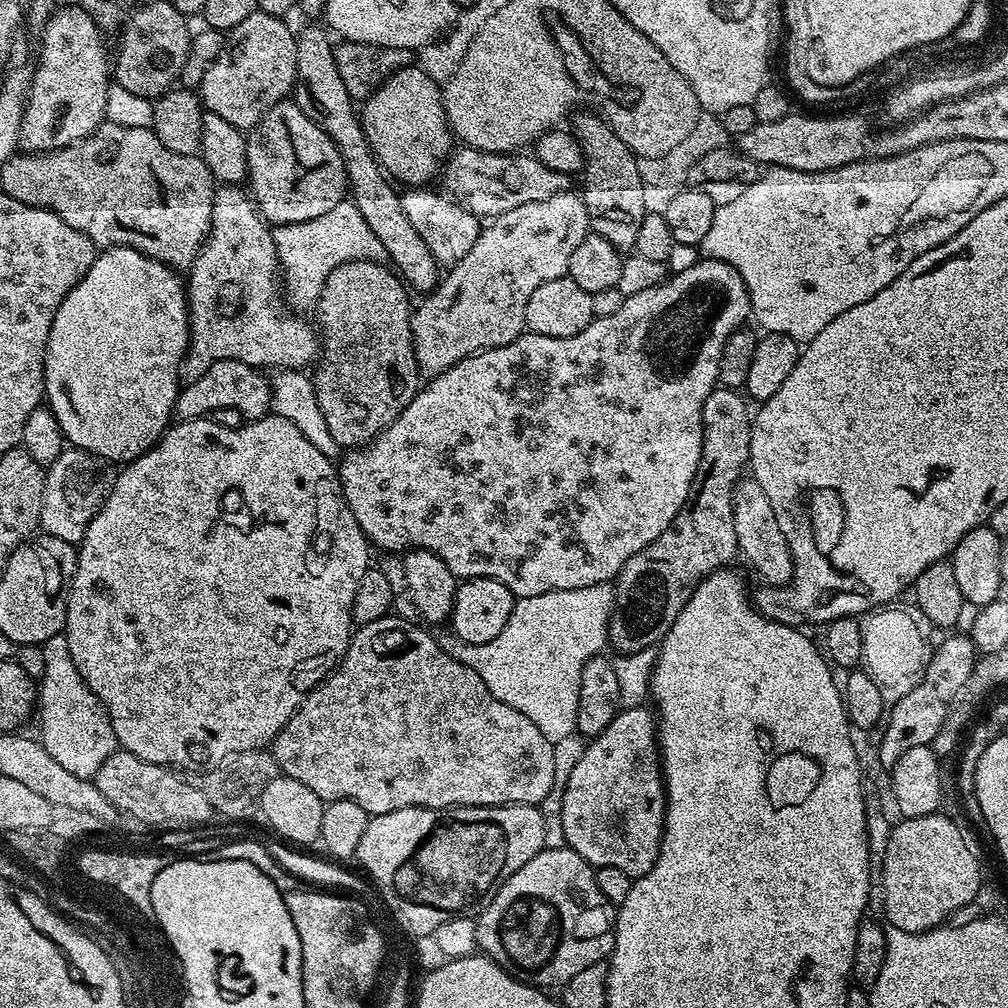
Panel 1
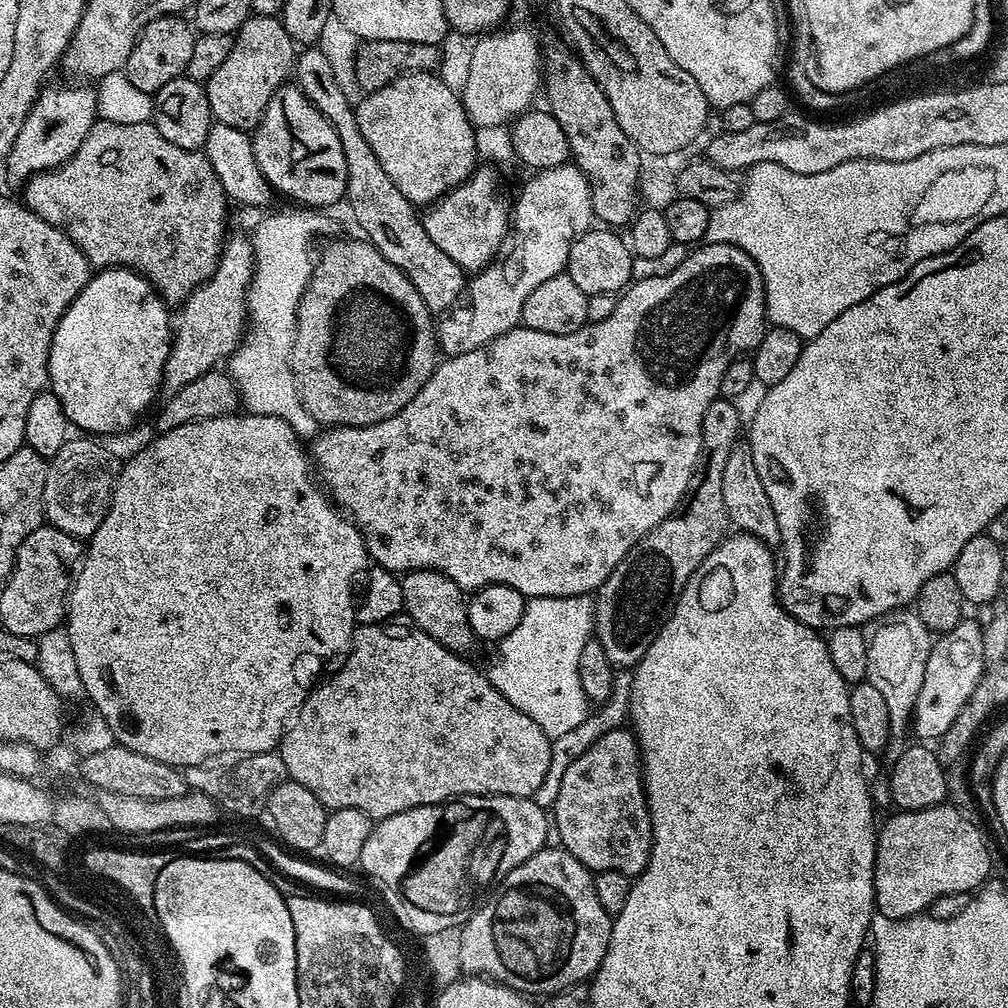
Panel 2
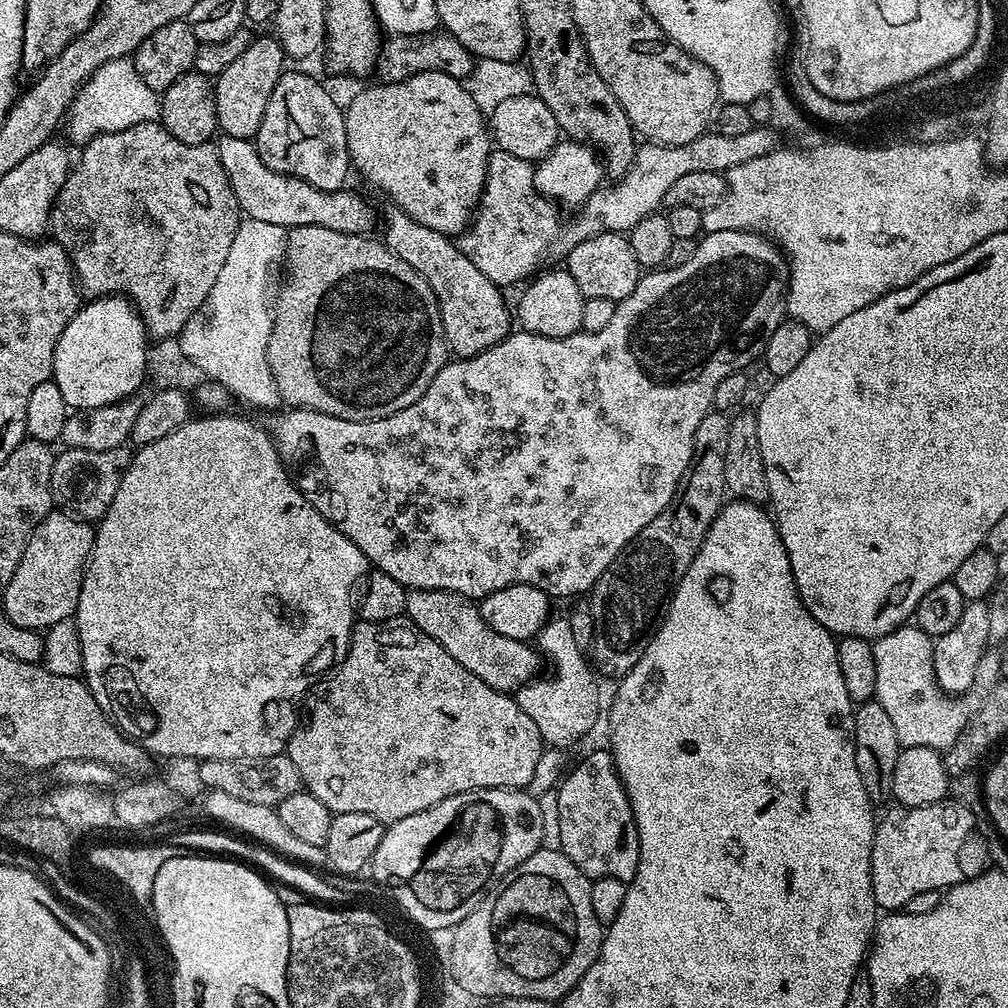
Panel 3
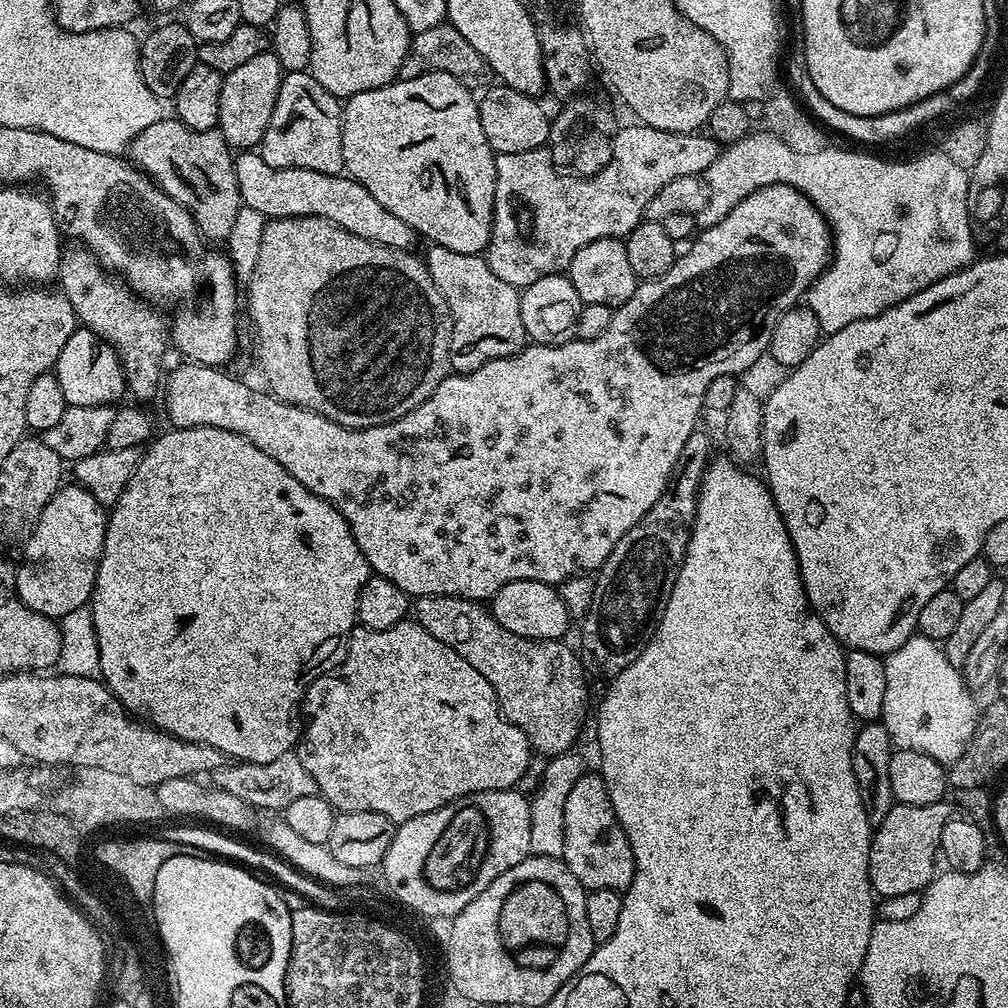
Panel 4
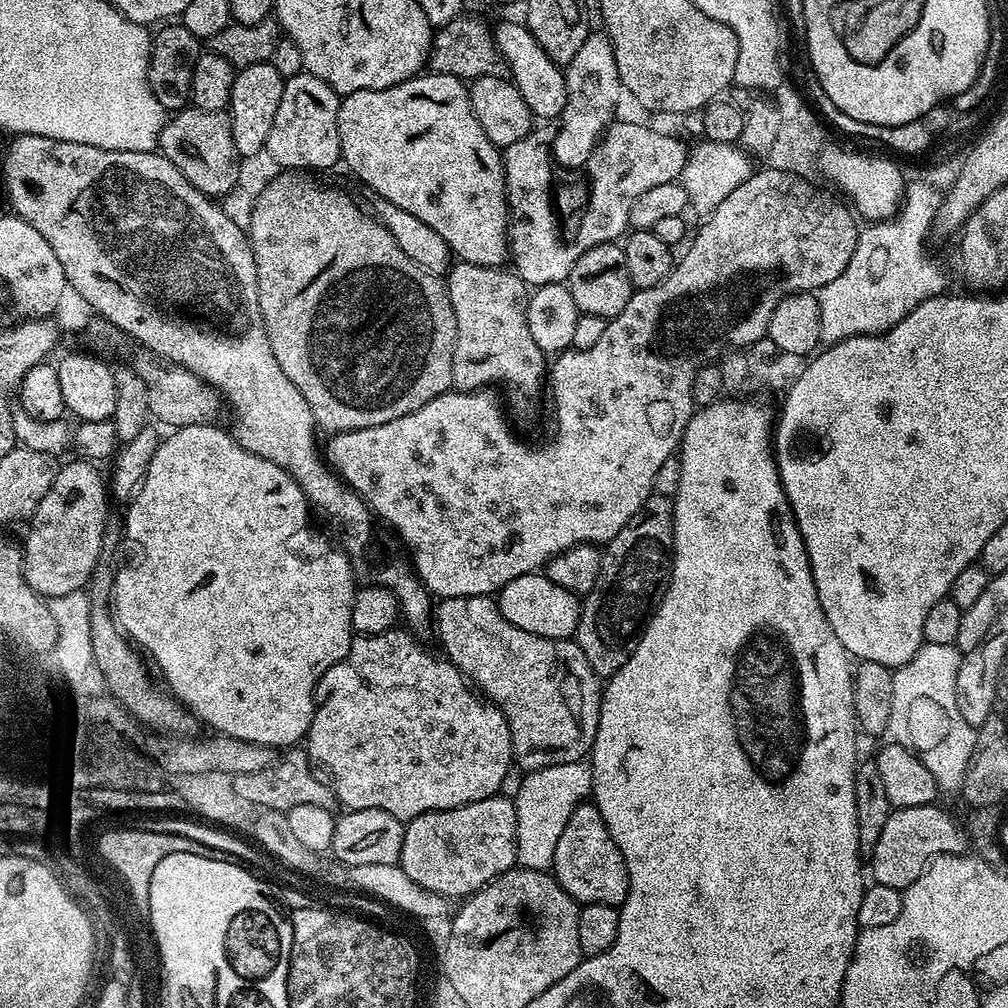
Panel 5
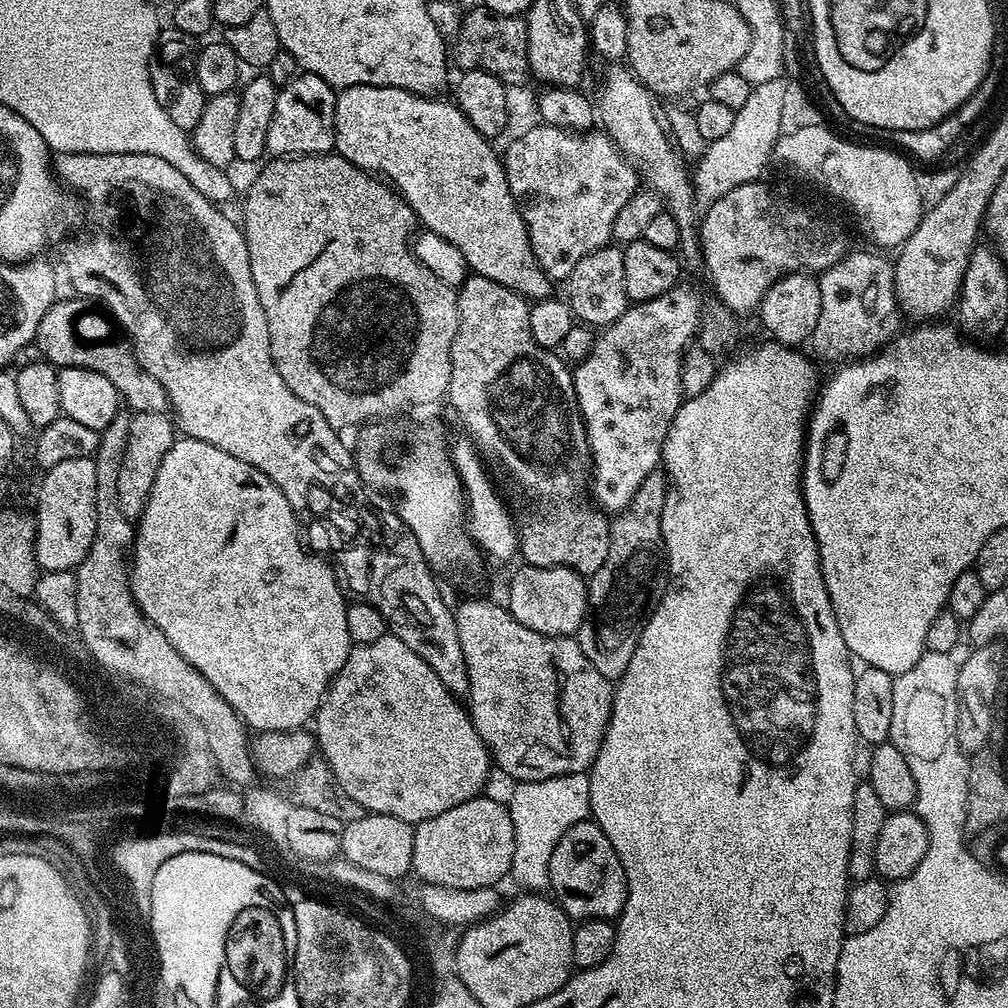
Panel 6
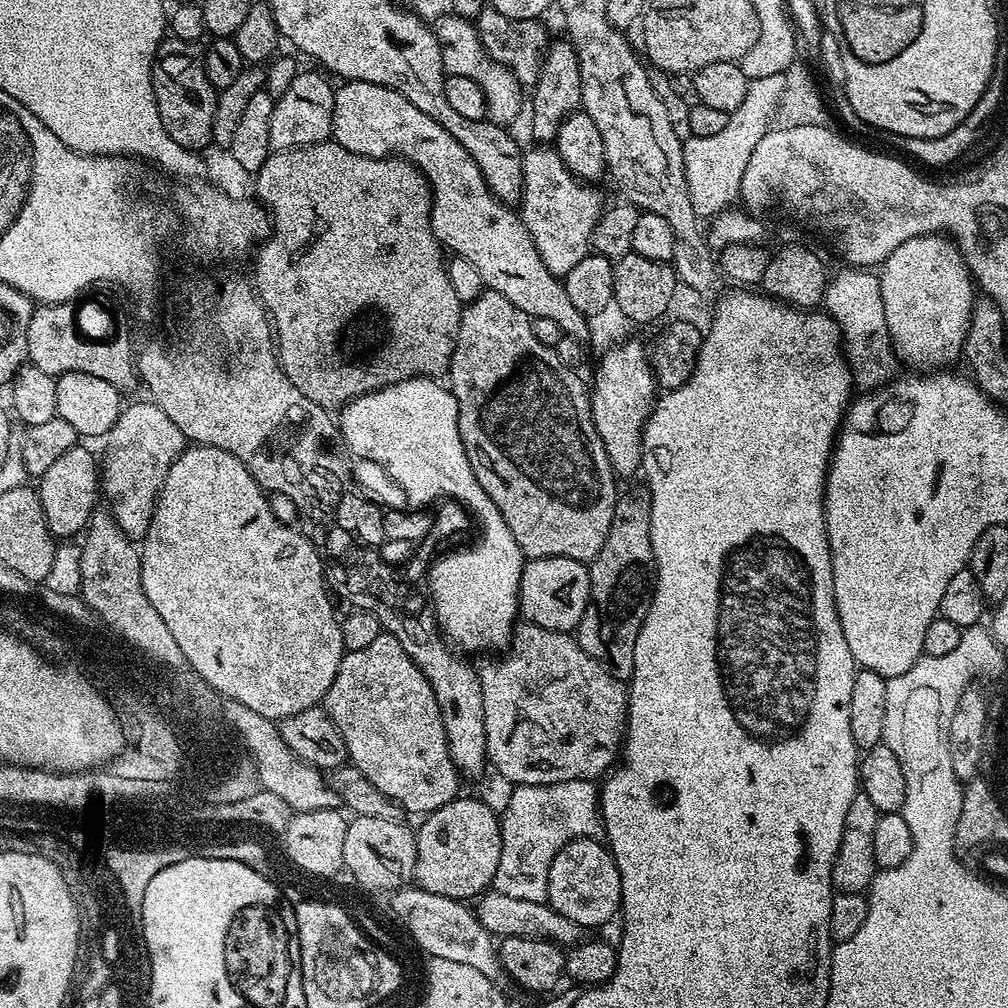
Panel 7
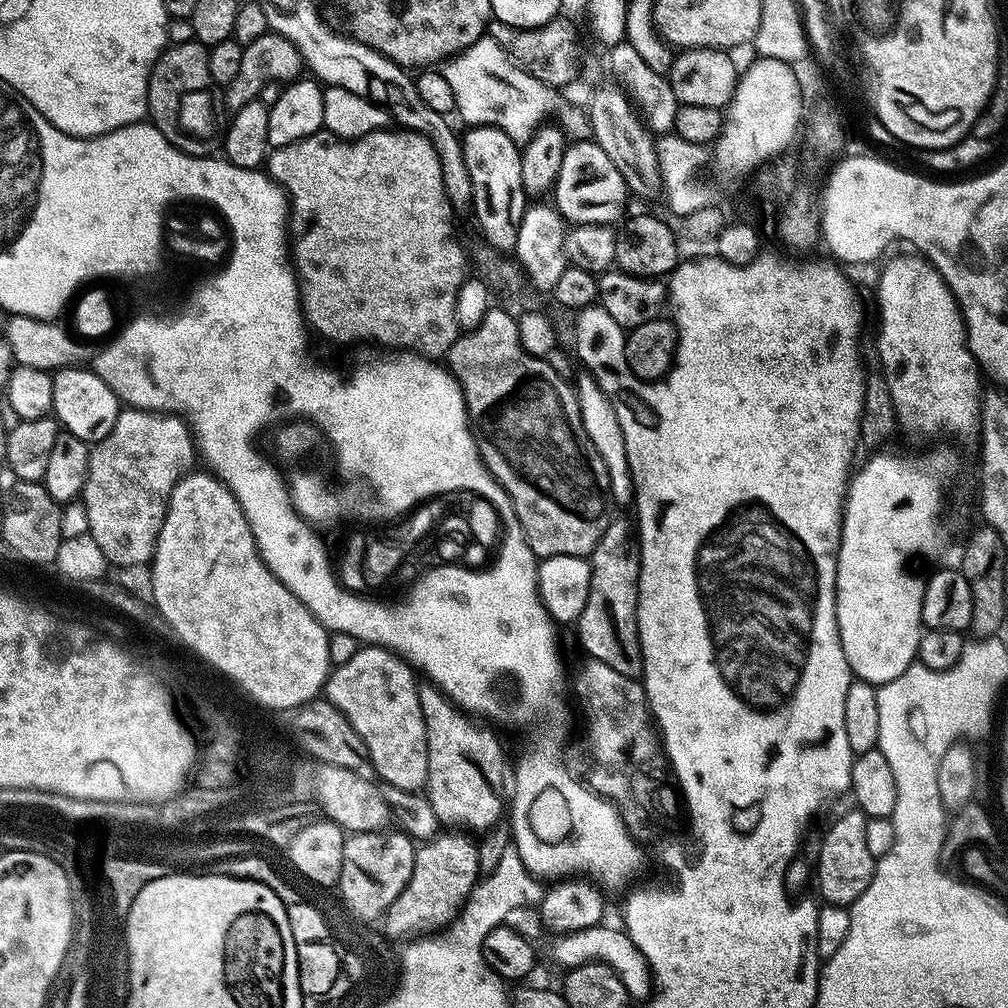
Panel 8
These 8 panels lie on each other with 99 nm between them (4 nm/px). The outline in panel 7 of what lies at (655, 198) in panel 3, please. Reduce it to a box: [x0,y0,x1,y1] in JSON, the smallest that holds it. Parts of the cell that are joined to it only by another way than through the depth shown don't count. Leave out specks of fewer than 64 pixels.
[518,146,606,277]

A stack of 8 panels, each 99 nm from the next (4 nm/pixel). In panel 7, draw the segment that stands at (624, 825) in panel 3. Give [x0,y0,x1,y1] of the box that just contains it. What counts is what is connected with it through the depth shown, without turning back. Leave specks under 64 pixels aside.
[547,838,622,930]

